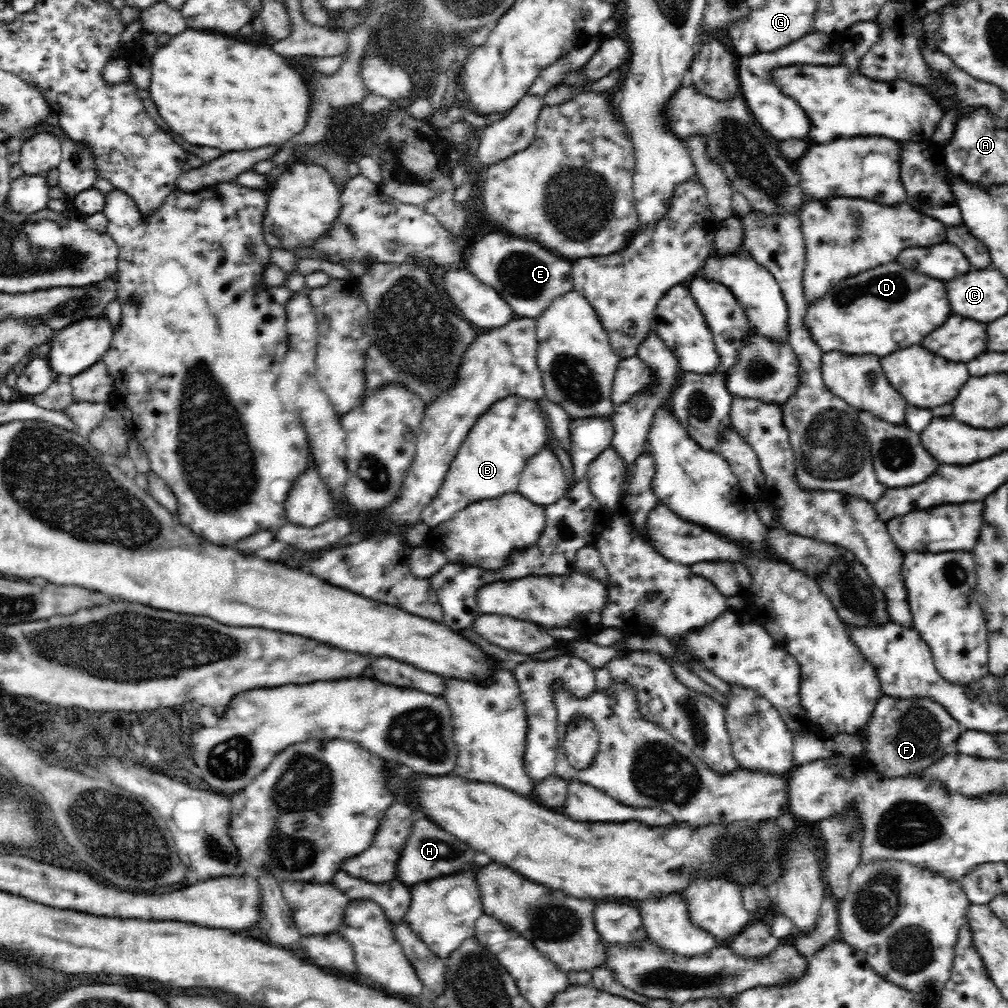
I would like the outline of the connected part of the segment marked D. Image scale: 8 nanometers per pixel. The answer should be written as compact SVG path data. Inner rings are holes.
M896 262L886 263L841 280L823 296L823 299L809 306L805 323L823 352L840 351L883 357L908 346L921 344L924 336L942 326L942 322L952 314L950 300L946 298L947 284Z

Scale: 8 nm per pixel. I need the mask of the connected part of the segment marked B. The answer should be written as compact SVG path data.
M510 395L494 402L468 431L436 498L422 512L421 522L436 526L454 518L456 512L470 504L516 493L526 464L546 448L549 431L549 423L538 409L537 401Z

